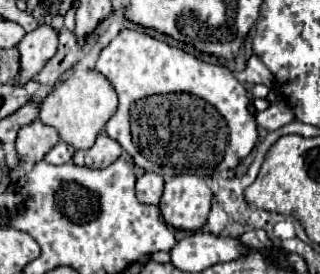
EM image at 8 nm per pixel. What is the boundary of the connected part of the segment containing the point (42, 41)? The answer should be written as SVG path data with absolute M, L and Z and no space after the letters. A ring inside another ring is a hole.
M38 27L32 33L26 33L22 41L18 43L20 51L20 75L18 85L26 85L30 79L34 79L44 65L54 57L58 47L58 35L52 31L52 27Z

